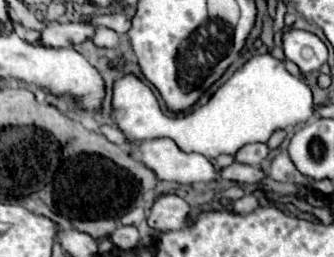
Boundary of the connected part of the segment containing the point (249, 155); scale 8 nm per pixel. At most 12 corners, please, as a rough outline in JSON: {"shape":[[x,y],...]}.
{"shape":[[246,144],[236,162],[260,166],[268,156],[266,144]]}

